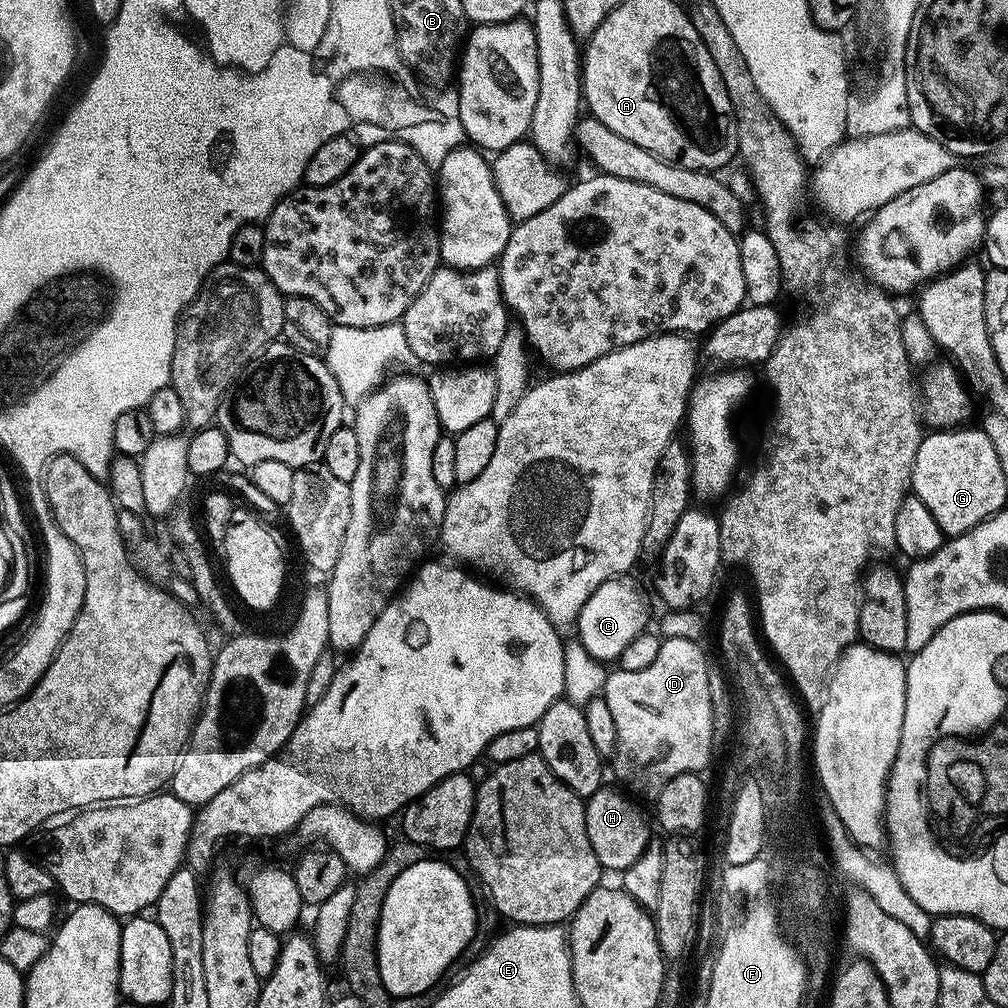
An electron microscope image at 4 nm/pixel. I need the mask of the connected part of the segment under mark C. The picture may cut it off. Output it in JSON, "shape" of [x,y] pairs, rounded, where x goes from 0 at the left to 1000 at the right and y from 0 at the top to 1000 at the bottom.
{"shape":[[[620,569],[597,577],[597,581],[593,581],[589,589],[585,589],[581,601],[577,601],[569,626],[572,627],[570,630],[575,639],[586,649],[588,655],[614,656],[617,645],[621,645],[621,641],[625,641],[625,637],[629,637],[633,629],[644,626],[643,610],[647,607],[647,599],[643,596],[638,581],[629,572],[630,570]]]}

